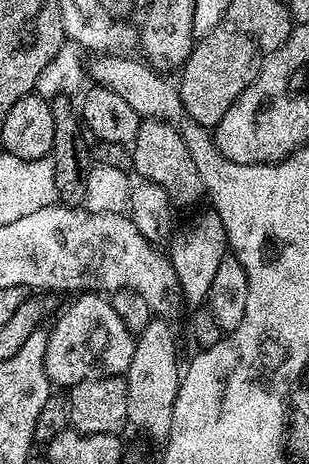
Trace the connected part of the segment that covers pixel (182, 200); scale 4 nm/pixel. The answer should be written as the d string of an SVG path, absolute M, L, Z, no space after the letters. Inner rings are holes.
M142 120L139 131L131 146L133 152L132 172L138 173L138 178L151 184L158 184L169 196L172 204L193 205L205 193L205 178L202 166L197 157L192 157L187 149L181 130L176 124L162 120Z

